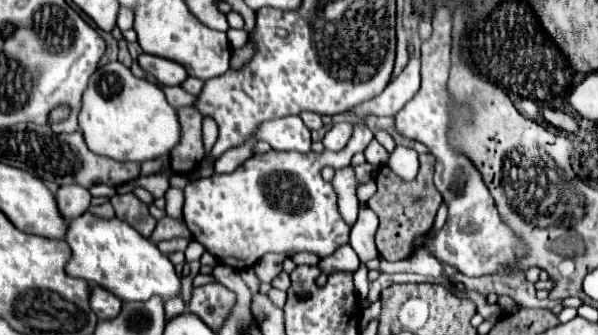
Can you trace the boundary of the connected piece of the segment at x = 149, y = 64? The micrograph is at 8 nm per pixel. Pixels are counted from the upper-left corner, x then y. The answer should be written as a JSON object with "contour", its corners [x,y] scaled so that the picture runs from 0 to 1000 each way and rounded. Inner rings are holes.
{"contour":[[[236,158],[229,170],[229,188],[239,212],[253,218],[269,254],[303,254],[313,236],[313,212],[299,188],[273,170]]]}

